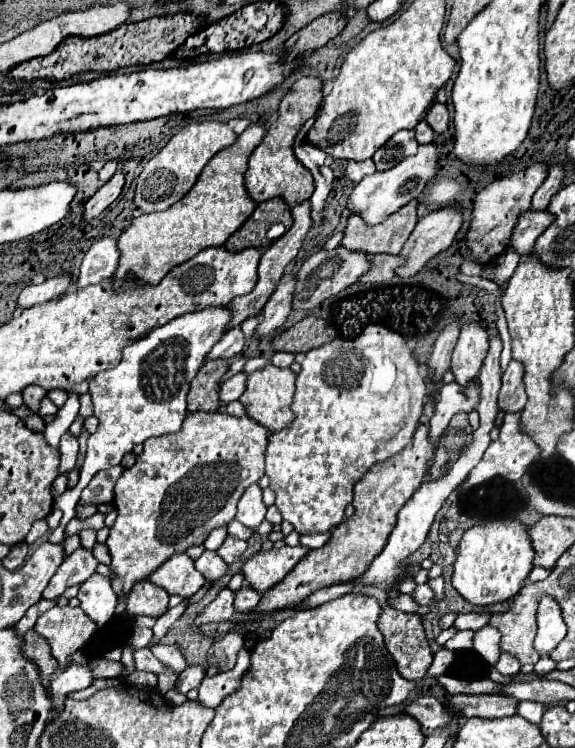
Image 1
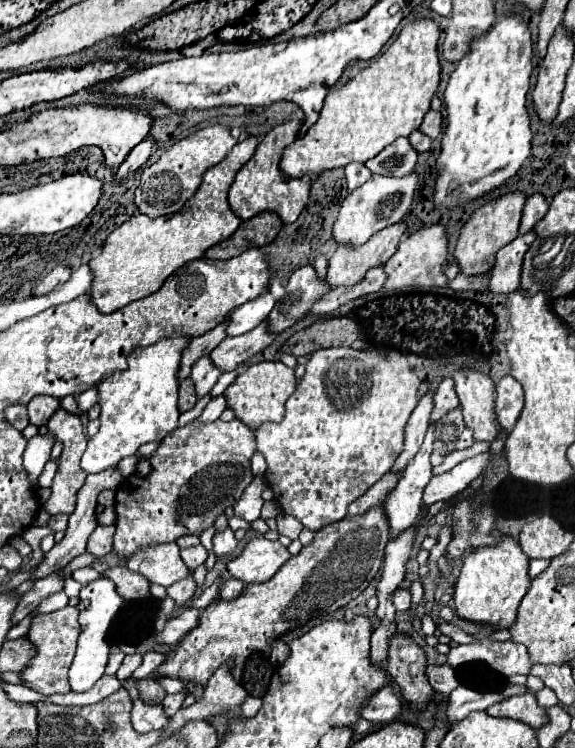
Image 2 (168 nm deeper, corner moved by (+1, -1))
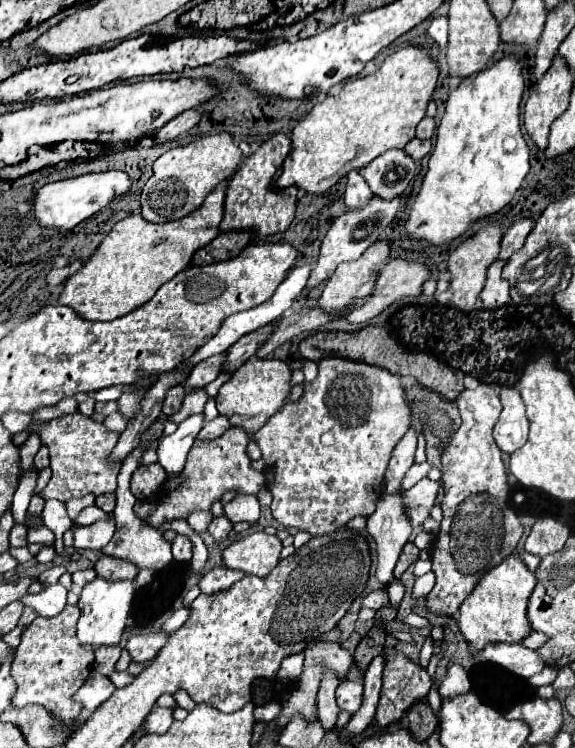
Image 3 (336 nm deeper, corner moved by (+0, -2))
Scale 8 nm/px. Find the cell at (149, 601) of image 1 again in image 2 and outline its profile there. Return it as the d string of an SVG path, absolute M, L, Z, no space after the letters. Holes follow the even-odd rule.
M124 565L114 567L114 569L106 571L104 575L116 583L116 589L122 599L126 599L126 601L150 599L150 581L146 581L146 577L142 577L138 573L132 573Z

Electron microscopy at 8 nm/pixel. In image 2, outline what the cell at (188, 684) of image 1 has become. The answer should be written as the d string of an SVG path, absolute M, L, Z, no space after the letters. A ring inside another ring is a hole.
M180 691L180 693L174 693L174 695L166 695L164 701L162 701L164 711L166 711L168 715L174 715L178 709L182 709L182 703L184 703L186 695L188 695L186 691Z

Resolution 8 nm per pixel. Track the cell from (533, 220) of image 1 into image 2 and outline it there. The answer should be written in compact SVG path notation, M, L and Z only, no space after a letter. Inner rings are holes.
M534 229L518 235L514 241L504 245L496 253L496 265L492 267L492 279L488 289L494 293L510 293L520 287L520 273L522 273L522 257L526 249L534 241Z

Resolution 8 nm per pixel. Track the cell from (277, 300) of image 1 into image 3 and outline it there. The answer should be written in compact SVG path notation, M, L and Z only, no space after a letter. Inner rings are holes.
M217 354L217 356L211 356L211 358L203 360L201 364L197 364L197 366L191 370L187 382L183 384L185 390L191 392L191 390L203 388L203 386L207 386L209 382L213 382L213 380L219 376L219 372L221 372L223 360L225 360L225 354Z

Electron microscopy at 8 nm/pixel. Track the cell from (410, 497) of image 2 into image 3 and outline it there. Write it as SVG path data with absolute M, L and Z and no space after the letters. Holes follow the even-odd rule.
M385 494L375 512L367 518L367 532L377 544L377 580L387 584L393 578L393 568L411 534L411 522L403 512L399 494Z

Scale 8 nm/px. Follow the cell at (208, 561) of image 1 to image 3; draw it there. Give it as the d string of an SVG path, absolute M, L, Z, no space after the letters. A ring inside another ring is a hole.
M177 534L175 540L171 542L173 548L173 558L177 562L189 562L191 560L191 540L183 534Z

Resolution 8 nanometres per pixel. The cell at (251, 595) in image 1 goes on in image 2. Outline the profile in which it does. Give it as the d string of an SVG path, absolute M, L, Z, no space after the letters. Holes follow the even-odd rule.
M228 577L226 583L224 583L224 587L220 589L220 599L232 601L232 599L240 597L242 591L244 591L244 583L238 581L238 579L234 579L234 577Z

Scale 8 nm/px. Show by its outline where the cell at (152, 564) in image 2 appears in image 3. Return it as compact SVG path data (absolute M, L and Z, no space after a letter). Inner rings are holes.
M137 448L135 452L131 452L125 462L123 462L123 468L119 472L119 486L115 490L115 496L117 496L117 506L115 506L115 518L117 518L117 530L111 538L111 542L107 546L103 546L103 554L107 556L117 556L117 558L123 558L123 560L131 560L133 564L137 564L139 568L153 568L153 570L163 570L167 568L173 558L171 558L171 544L163 540L163 534L151 526L147 526L145 520L141 520L139 516L135 516L135 512L131 510L131 506L137 502L137 498L131 494L129 490L129 480L131 480L131 474L137 470L139 466L139 460L141 460L141 450Z

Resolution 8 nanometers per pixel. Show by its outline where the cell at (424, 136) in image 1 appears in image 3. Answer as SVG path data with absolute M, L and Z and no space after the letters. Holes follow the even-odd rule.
M413 138L403 150L405 150L413 160L421 160L421 158L425 158L425 156L431 152L431 140Z

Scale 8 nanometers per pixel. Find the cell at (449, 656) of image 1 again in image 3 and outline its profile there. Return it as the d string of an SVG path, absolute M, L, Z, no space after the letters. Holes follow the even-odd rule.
M491 644L485 650L475 652L475 658L499 664L521 678L531 678L545 668L541 656L523 644Z

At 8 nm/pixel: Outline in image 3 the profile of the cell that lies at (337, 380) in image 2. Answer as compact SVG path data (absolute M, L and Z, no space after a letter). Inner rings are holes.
M325 358L319 362L319 374L313 382L305 382L305 394L301 396L299 402L287 402L279 414L275 414L257 434L255 440L263 452L263 460L265 460L265 478L267 478L267 488L273 494L273 502L271 502L271 514L273 518L285 526L285 528L295 528L295 530L303 530L309 532L311 536L323 536L323 534L331 534L339 528L343 528L351 518L355 516L369 516L375 512L375 504L381 498L383 490L383 474L387 470L387 464L391 460L391 452L395 450L397 442L403 438L403 434L409 430L411 424L411 414L409 414L409 406L405 400L405 390L401 388L401 378L377 368L377 366L369 366L363 362L351 362L351 360L341 360L341 358Z

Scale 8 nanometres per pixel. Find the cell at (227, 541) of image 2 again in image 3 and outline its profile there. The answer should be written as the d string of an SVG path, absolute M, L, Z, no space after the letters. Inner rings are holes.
M225 514L215 516L215 518L211 520L207 532L209 532L215 540L223 540L223 538L227 538L227 534L231 532L231 522L229 522L229 518L227 518Z

